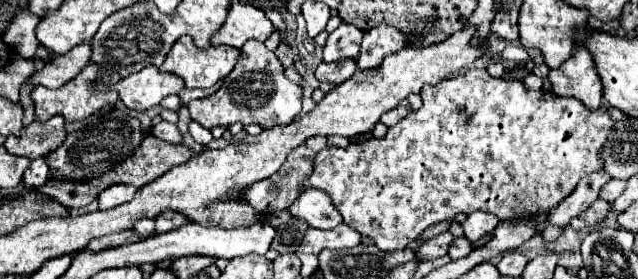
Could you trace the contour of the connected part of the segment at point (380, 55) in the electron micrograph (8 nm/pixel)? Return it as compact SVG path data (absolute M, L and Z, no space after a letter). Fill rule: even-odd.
M387 24L371 28L361 42L361 54L357 58L357 66L359 70L375 68L383 62L385 56L399 52L403 46L405 46L405 36L397 28Z

